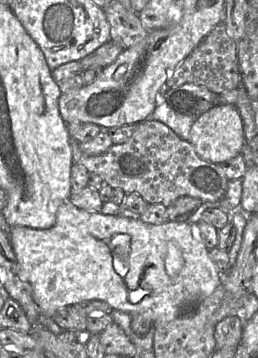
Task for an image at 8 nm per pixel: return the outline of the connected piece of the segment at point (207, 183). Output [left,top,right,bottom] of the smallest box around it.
[71,119,228,207]

